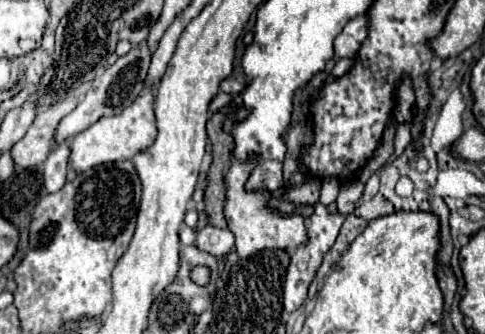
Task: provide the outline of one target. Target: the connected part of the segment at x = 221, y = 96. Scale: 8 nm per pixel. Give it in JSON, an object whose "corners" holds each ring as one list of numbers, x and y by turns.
{"corners":[[219,92,215,98,213,98,213,102,209,104,209,110,211,112,219,112,219,110,223,110,223,108,227,108,231,102,233,102,235,98,231,96,231,94,225,94,225,92]]}

